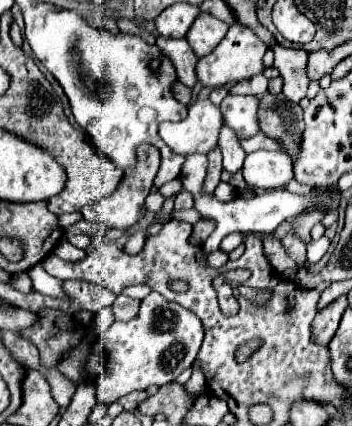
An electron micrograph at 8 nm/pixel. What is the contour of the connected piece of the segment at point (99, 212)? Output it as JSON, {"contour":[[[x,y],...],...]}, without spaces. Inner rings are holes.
{"contour":[[[139,144],[139,148],[135,148],[135,158],[137,158],[135,166],[125,170],[117,192],[113,192],[111,196],[107,196],[95,204],[87,204],[81,208],[81,214],[85,220],[101,222],[101,224],[107,224],[109,228],[117,228],[117,230],[129,230],[133,224],[139,222],[139,216],[145,206],[145,198],[153,186],[153,178],[159,168],[159,150],[151,144]]]}

